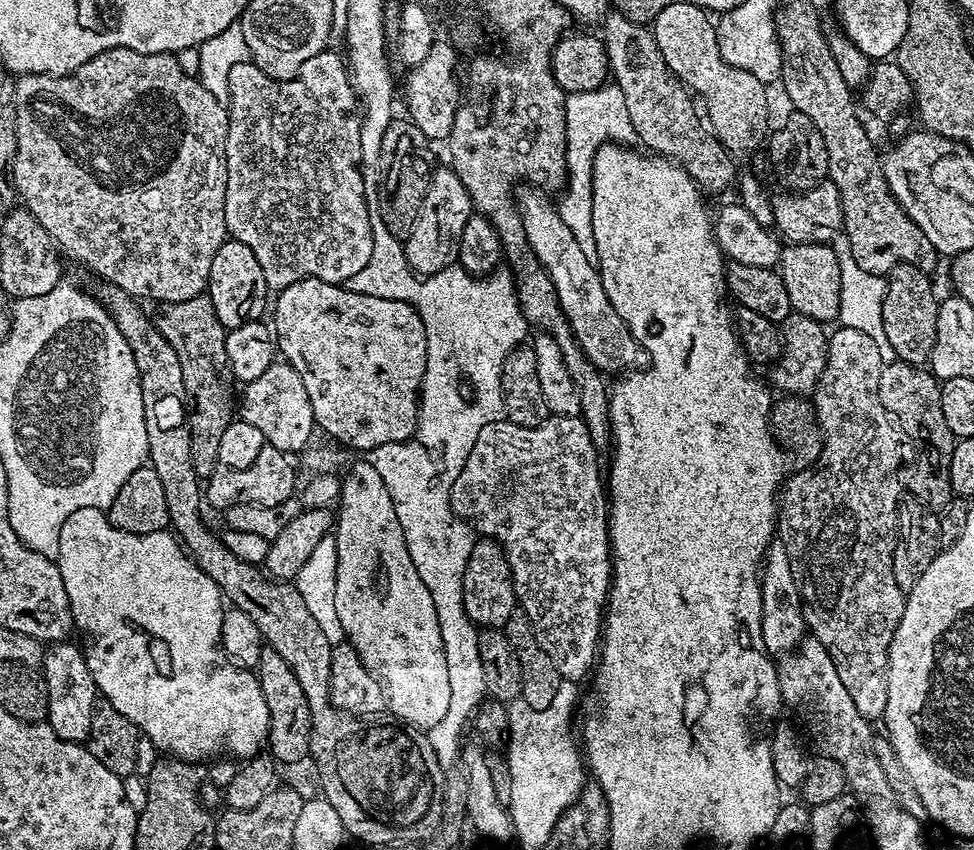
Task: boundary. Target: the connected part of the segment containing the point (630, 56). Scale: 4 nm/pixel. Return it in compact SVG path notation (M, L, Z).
M609 10L604 16L604 25L598 29L598 35L604 42L611 77L618 90L622 90L622 98L626 98L626 110L630 114L630 126L634 126L636 131L636 140L644 143L643 147L649 153L659 154L684 168L686 174L690 174L690 178L695 180L705 193L724 192L731 184L733 187L738 180L735 164L737 161L716 139L712 129L702 119L701 113L696 113L697 101L693 93L668 69L653 33L645 25L636 24L620 12Z

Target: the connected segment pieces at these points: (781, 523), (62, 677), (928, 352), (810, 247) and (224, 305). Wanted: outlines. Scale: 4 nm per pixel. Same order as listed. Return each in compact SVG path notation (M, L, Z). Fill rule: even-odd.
M840 326L837 329L836 333L833 331L828 337L826 370L822 370L822 378L810 397L812 403L816 405L818 422L824 431L824 453L819 456L815 464L801 467L799 469L801 472L796 472L793 476L791 473L785 479L782 485L782 495L778 500L778 538L786 546L790 566L794 570L796 585L800 588L801 601L807 605L804 610L804 622L807 631L816 640L822 642L822 646L826 646L830 658L834 658L838 678L842 678L842 686L846 686L846 690L850 690L850 698L854 698L854 706L858 706L858 714L862 714L862 718L866 718L870 722L876 722L883 717L886 710L890 642L894 638L894 630L904 613L904 601L906 599L905 589L903 587L900 589L900 584L896 581L896 568L892 565L892 559L898 556L896 527L900 524L900 471L904 468L904 455L907 454L908 448L904 445L905 433L899 423L888 413L884 403L880 401L878 378L882 378L886 357L880 353L880 348L876 345L879 344L877 337L853 328Z
M52 642L44 649L42 671L46 690L48 691L47 723L63 740L77 742L87 741L90 734L90 722L94 718L94 710L98 703L98 693L94 674L90 674L90 666L86 666L86 658L79 643Z
M899 264L887 273L882 302L883 339L892 347L892 356L907 364L927 365L932 359L938 330L940 300L932 289L933 277L912 264Z
M789 243L781 249L778 271L786 285L793 311L828 324L840 312L840 256L830 244Z
M231 238L218 246L218 254L214 254L214 262L210 262L206 294L210 302L214 302L214 314L225 330L260 320L264 307L270 304L270 289L266 274L262 274L262 266L258 266L258 258L254 258L254 250Z

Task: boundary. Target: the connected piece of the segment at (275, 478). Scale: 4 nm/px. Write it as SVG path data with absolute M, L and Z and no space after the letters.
M263 436L260 447L254 454L239 463L222 458L212 475L206 480L206 504L217 510L230 506L238 506L242 502L250 502L258 506L278 506L278 502L286 502L297 491L296 472L292 469L289 457L278 450Z

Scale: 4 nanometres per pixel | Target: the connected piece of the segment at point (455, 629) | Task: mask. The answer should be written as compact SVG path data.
M382 218L370 220L370 226L373 225L376 231L372 233L374 250L370 254L370 262L366 262L366 266L362 266L362 270L358 270L358 274L346 282L346 287L358 294L383 295L413 305L424 323L428 343L428 365L420 389L420 414L416 418L415 437L402 444L383 444L371 449L370 463L374 470L378 470L378 474L382 474L386 490L390 490L390 502L394 502L394 514L398 514L398 526L402 526L406 550L410 550L410 562L414 562L418 578L426 582L426 590L430 590L430 598L434 598L434 610L438 610L438 630L442 630L442 650L446 654L446 671L450 673L450 706L442 714L442 722L431 725L427 734L440 767L450 770L458 762L456 735L460 732L460 724L466 723L468 719L471 721L481 707L480 692L482 696L484 678L482 654L478 654L480 632L464 609L466 562L470 562L477 537L471 523L465 522L452 511L452 487L458 474L462 474L462 466L466 466L466 458L470 458L470 450L474 450L478 442L478 434L504 416L504 395L500 389L502 366L509 354L529 339L530 325L520 308L511 271L493 270L476 275L468 273L459 263L454 263L432 276L421 278L405 262L403 243L396 240L390 230L386 230Z

